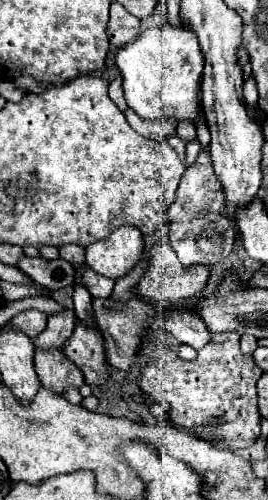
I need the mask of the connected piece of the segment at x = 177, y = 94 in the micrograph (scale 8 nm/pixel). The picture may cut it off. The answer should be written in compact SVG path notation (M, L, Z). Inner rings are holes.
M181 26L147 28L135 42L117 50L115 62L123 76L123 90L127 106L133 108L143 120L189 120L197 124L201 116L199 80L203 72L203 54L193 32Z

